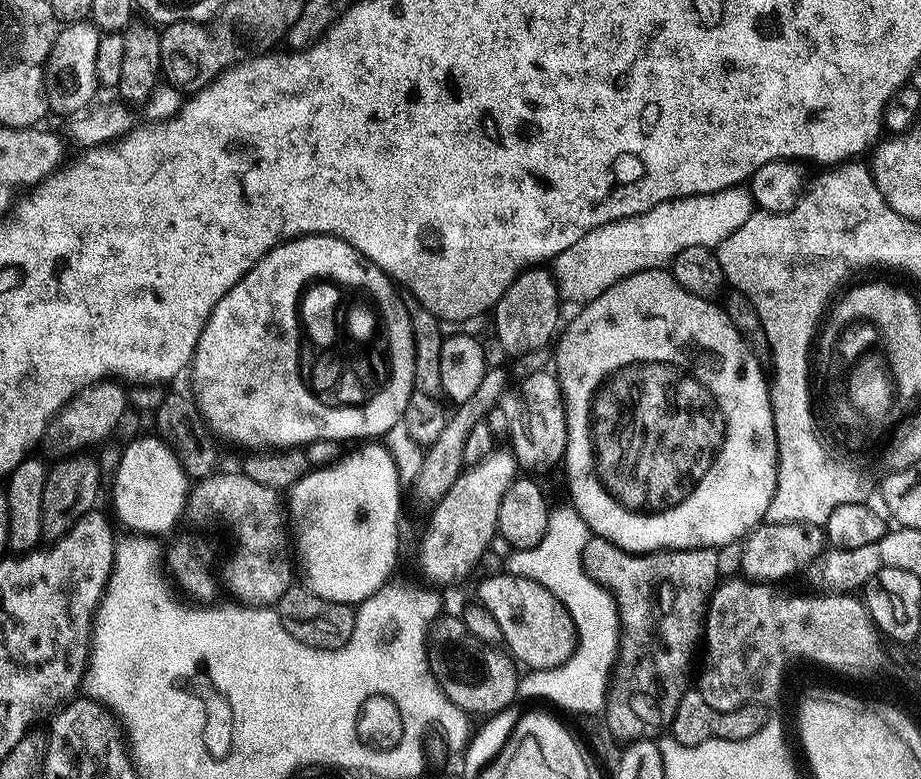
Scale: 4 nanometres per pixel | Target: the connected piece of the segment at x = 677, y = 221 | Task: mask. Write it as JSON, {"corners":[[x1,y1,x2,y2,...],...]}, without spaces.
{"corners":[[667,200,637,216,590,229,555,258,554,279,561,297,575,306,586,305,598,298,598,294,610,290,623,276,647,268,664,268,682,250,690,246,712,248,728,236,728,224,724,228,720,224,716,228,704,224,704,232,700,232,700,224,692,224,684,216,688,216,688,204,671,204]]}

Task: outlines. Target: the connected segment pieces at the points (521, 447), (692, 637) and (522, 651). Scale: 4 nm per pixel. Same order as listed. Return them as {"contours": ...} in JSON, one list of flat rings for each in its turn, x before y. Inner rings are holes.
{"contours":[[[547,370,536,374,530,374,529,376,523,377,519,381,520,384,520,421,512,428,512,445,510,445,510,451,513,456,516,457,517,469,526,471,528,474,536,474,532,472,544,472,547,468,552,468,555,464,559,465,564,459,564,451,568,449,568,419,566,418,566,410,564,409,564,392,560,388,560,382,556,378,555,371]],[[595,534,589,535,586,546,582,546,580,551,582,566,588,577,612,593,617,616,620,620,632,622,632,626,638,630,638,640,644,646,644,658,648,658,648,664,652,664,654,682,662,684,660,694,664,698,664,704,660,714,644,714,650,716,652,722,656,722,656,730,664,730,671,725,678,710,678,702,682,702,684,693,689,691,688,671,692,668,692,651,695,648,697,651,702,640,706,605,718,583,716,571,720,568,720,555,715,548,677,548,643,554,625,552,618,545]],[[503,575,488,576,481,582,479,603,492,615,494,628,504,635,507,651,528,670,560,667,576,648,576,627,566,606,538,582]]]}

